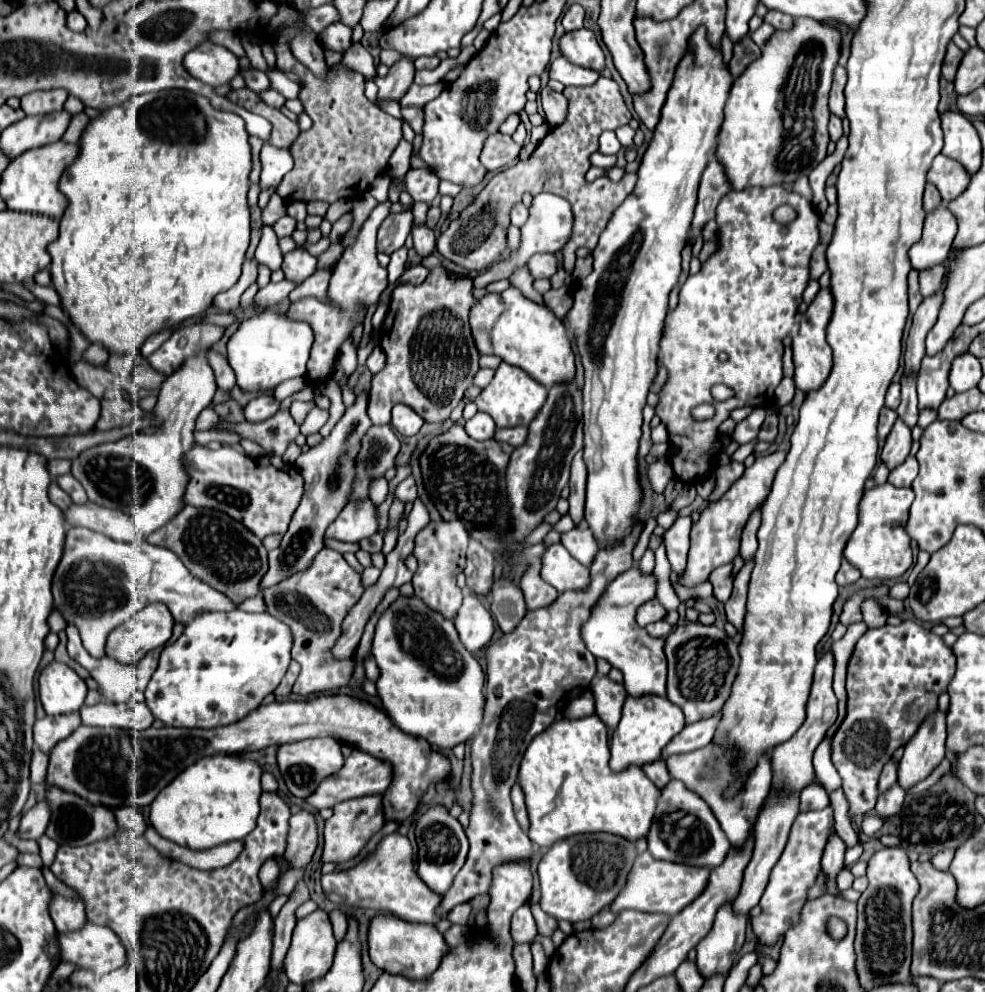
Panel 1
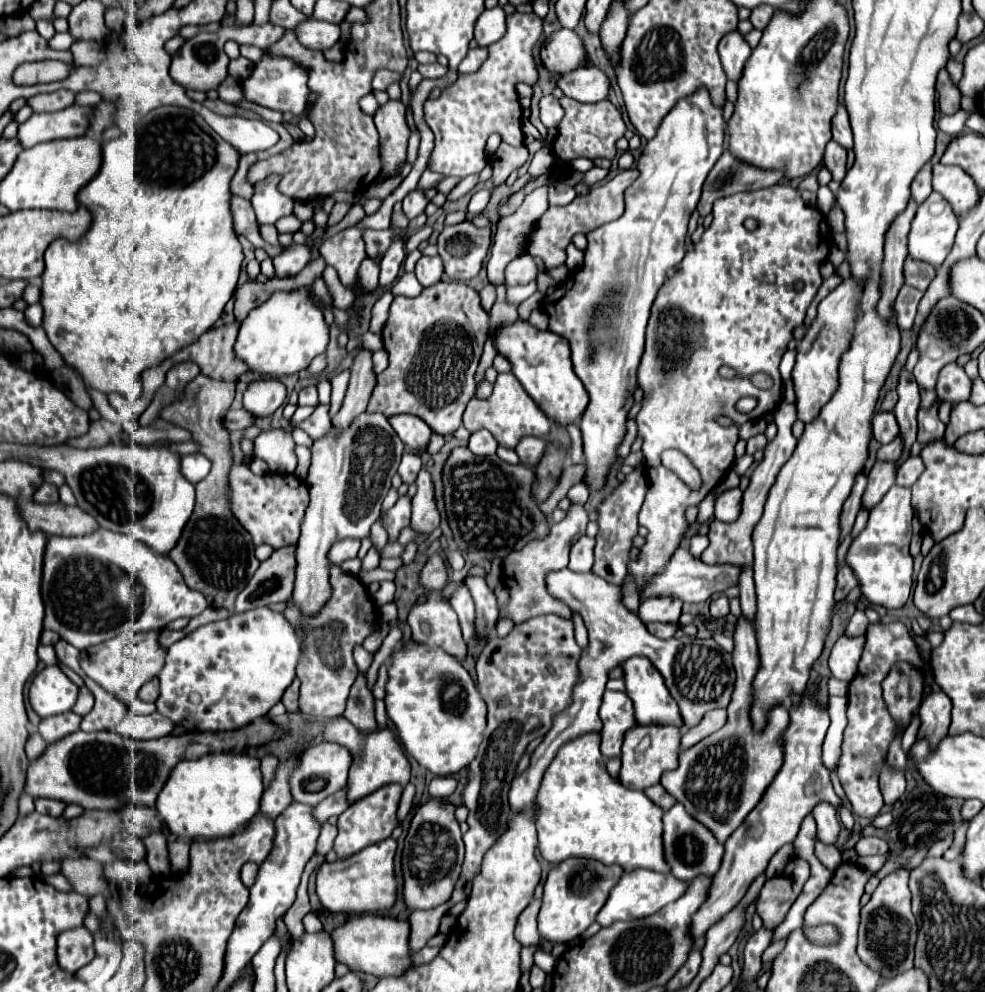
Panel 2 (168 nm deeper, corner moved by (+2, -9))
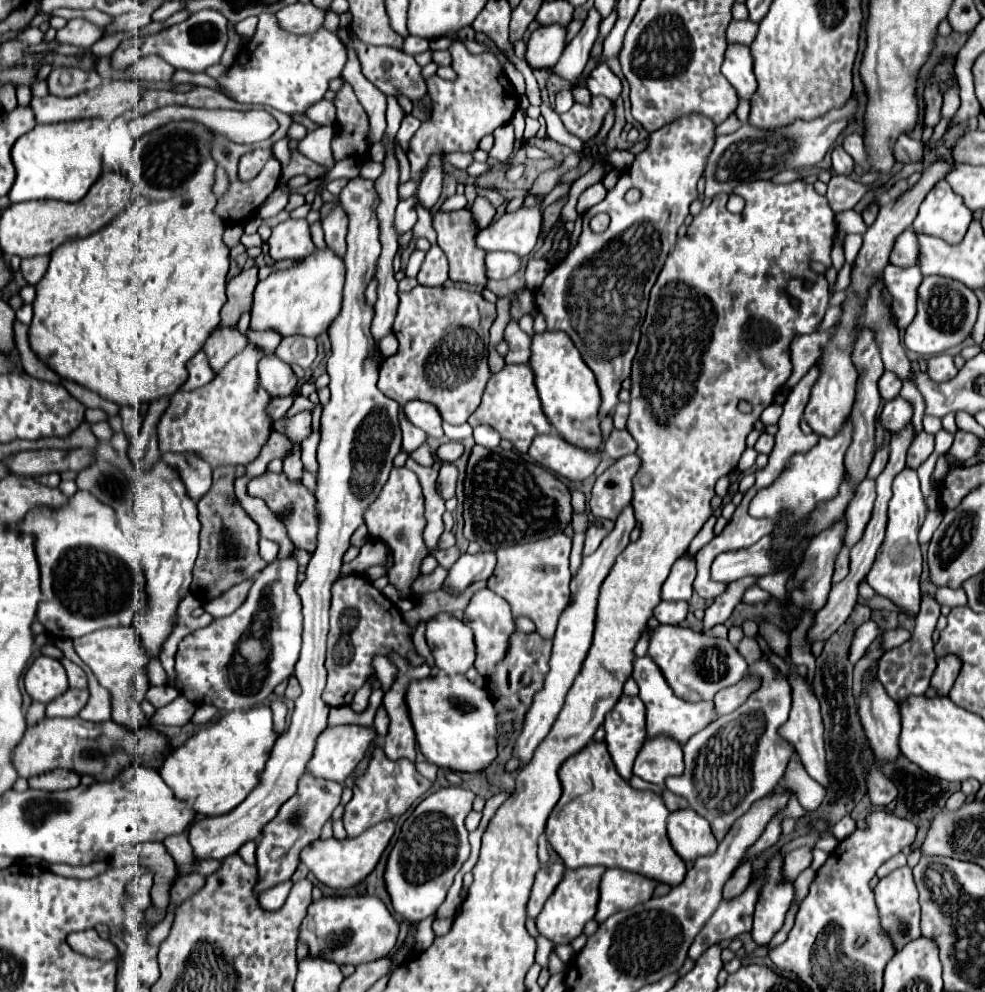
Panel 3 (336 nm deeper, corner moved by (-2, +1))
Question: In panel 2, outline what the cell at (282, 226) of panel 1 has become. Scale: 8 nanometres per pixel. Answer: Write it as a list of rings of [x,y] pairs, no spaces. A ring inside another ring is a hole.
[[[289,215],[289,217],[279,219],[279,221],[275,223],[275,227],[277,227],[279,235],[283,235],[283,233],[297,233],[297,231],[301,229],[301,221],[299,221],[295,215]]]

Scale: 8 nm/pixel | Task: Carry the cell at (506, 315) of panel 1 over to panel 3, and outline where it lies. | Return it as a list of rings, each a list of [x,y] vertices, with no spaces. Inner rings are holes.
[[[545,331],[543,335],[533,335],[531,347],[531,369],[535,373],[535,385],[543,403],[543,411],[557,433],[571,445],[585,451],[601,451],[603,439],[599,429],[599,405],[601,393],[593,371],[581,359],[581,353],[573,345],[567,333]]]

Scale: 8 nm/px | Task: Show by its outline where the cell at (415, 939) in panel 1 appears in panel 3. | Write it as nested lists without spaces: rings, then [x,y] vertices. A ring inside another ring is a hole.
[[[369,895],[323,897],[319,901],[313,901],[299,927],[299,941],[307,943],[311,957],[321,957],[337,965],[361,965],[377,961],[395,949],[397,935],[399,923],[387,911],[381,899]],[[343,933],[347,935],[345,945],[337,945],[337,937],[341,937]],[[331,935],[335,935],[335,939],[329,939]]]

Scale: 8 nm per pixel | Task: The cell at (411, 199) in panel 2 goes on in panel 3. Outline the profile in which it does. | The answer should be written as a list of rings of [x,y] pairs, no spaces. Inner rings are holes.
[[[409,197],[409,199],[401,201],[401,203],[397,205],[397,211],[395,211],[397,237],[401,237],[401,235],[405,235],[407,231],[411,231],[411,229],[413,229],[413,225],[415,225],[415,221],[417,221],[415,201],[413,201],[413,197]]]

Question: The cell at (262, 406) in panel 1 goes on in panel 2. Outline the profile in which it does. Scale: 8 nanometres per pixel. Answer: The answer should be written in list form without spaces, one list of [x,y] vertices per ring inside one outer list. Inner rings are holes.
[[[261,379],[247,387],[243,397],[243,407],[255,417],[273,415],[285,401],[285,387],[279,379]]]

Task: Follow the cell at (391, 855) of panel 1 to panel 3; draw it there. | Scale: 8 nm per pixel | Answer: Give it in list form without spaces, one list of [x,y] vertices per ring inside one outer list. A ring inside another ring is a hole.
[[[381,821],[361,833],[359,837],[345,837],[345,839],[315,839],[309,847],[301,851],[301,863],[307,865],[307,869],[325,885],[337,889],[337,887],[353,887],[361,883],[379,863],[381,853],[389,845],[389,839],[395,833],[395,823],[393,821]]]

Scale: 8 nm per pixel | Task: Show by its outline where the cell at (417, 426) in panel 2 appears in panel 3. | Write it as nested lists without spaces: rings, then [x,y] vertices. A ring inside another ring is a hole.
[[[409,401],[403,407],[407,419],[421,427],[429,437],[443,437],[443,429],[441,429],[441,413],[433,407],[433,403],[427,401]]]

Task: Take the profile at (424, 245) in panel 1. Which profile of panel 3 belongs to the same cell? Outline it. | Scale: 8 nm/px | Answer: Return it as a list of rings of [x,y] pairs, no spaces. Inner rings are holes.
[[[435,245],[427,251],[421,271],[417,275],[417,281],[419,285],[425,285],[425,287],[443,287],[449,281],[447,271],[449,271],[449,265],[447,265],[445,253],[441,253],[441,249]]]

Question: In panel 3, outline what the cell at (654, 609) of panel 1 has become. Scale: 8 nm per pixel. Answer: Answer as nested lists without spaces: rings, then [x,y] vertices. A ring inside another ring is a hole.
[[[685,553],[677,559],[663,585],[663,599],[665,601],[689,601],[693,595],[693,581],[695,581],[695,555]]]

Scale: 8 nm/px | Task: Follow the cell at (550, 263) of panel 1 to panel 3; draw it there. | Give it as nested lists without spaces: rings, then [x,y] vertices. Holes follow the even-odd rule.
[[[495,251],[485,255],[485,275],[487,279],[507,279],[521,267],[521,261],[515,253]]]

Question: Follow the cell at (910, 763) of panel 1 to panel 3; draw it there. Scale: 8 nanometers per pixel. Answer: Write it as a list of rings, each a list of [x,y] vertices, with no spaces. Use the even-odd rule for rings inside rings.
[[[957,655],[937,657],[937,669],[931,677],[931,687],[935,687],[939,691],[939,695],[947,697],[947,693],[953,687],[953,681],[957,679],[959,671],[961,671],[961,659]]]

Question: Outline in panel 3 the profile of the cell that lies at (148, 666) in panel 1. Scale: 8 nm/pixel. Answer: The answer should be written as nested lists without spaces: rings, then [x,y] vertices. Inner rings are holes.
[[[161,685],[161,687],[151,687],[151,689],[147,691],[147,697],[145,697],[145,699],[147,699],[155,709],[161,709],[161,707],[165,707],[167,703],[171,703],[177,695],[179,695],[177,689],[169,687],[169,685]]]

